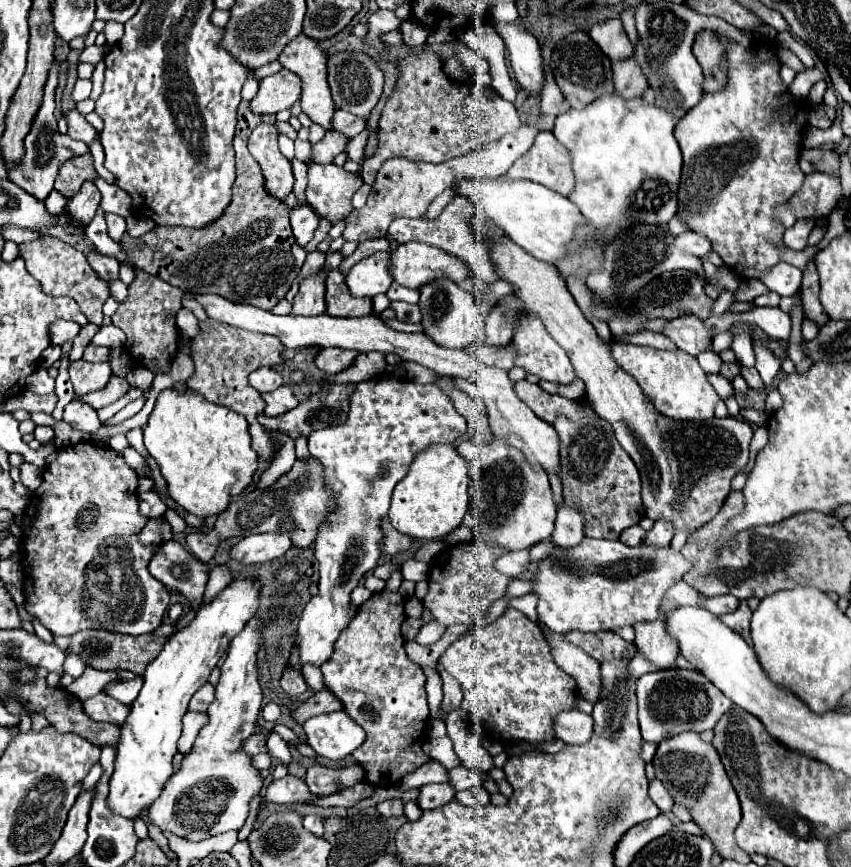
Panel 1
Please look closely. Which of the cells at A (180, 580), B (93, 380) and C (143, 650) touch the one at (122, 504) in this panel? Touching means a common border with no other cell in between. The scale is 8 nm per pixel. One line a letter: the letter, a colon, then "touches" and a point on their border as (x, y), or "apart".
A: touches (152, 574)
B: apart
C: touches (106, 630)

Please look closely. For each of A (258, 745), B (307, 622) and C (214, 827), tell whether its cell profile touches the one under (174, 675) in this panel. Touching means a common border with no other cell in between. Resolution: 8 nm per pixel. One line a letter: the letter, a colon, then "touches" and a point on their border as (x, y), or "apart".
A: apart
B: apart
C: touches (237, 634)

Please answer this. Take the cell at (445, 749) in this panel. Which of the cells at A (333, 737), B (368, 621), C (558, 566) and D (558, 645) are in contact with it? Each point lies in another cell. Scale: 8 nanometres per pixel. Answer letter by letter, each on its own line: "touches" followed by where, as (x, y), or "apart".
A: apart
B: touches (423, 750)
C: apart
D: apart

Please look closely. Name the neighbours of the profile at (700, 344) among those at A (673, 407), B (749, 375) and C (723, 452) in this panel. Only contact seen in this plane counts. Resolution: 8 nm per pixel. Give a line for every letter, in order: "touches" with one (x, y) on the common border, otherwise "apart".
A: touches (686, 352)
B: apart
C: apart

